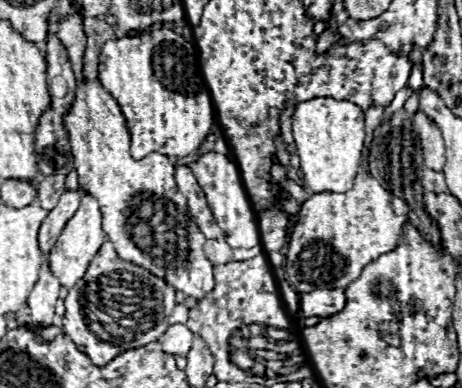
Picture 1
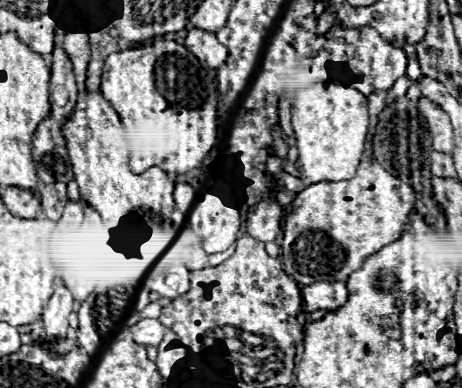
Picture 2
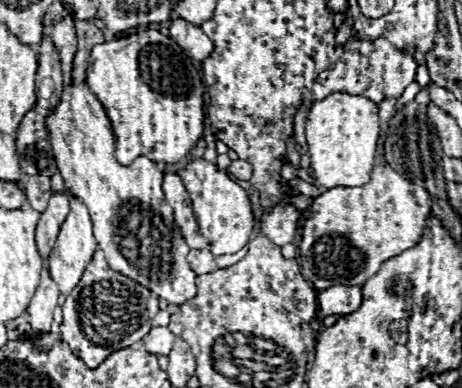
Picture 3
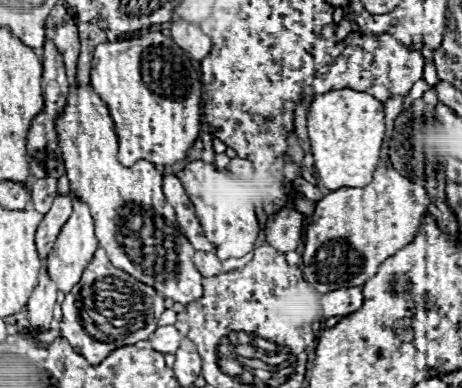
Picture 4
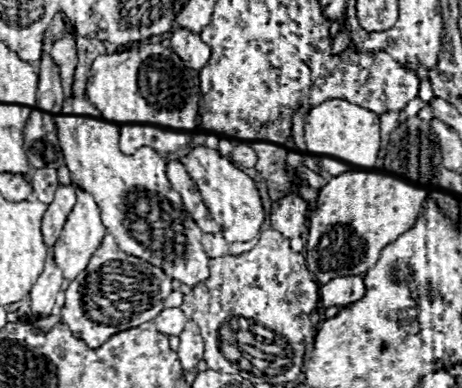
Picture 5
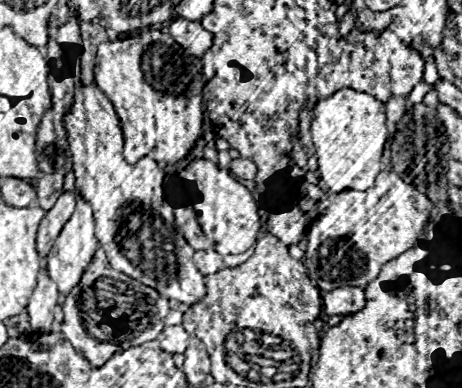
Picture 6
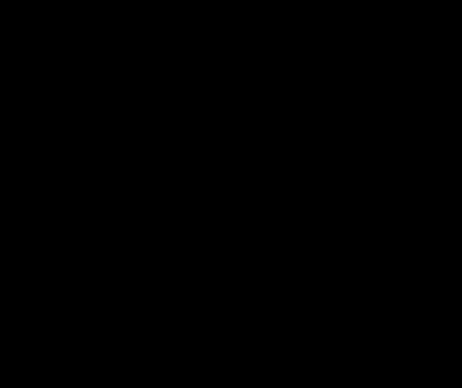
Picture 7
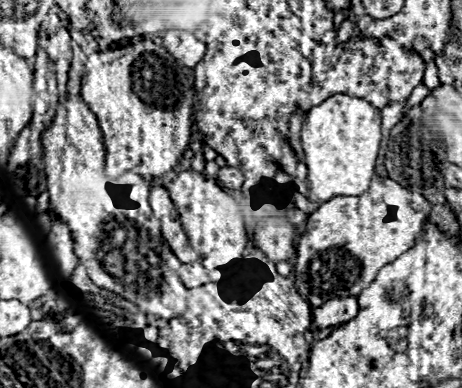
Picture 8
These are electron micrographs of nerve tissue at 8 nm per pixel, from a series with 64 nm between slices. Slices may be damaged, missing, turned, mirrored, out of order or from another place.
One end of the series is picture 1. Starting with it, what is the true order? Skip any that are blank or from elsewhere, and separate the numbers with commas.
1, 2, 3, 4, 5, 6, 8

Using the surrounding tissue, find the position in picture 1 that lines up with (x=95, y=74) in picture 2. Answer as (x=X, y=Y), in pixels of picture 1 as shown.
(x=93, y=63)

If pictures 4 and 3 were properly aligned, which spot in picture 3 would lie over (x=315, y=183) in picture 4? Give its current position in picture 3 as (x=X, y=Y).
(x=313, y=182)

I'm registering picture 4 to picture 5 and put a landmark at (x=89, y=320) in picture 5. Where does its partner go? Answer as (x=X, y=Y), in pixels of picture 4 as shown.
(x=88, y=335)

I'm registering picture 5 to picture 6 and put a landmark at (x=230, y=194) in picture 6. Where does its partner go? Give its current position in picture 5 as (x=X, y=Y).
(x=234, y=182)

